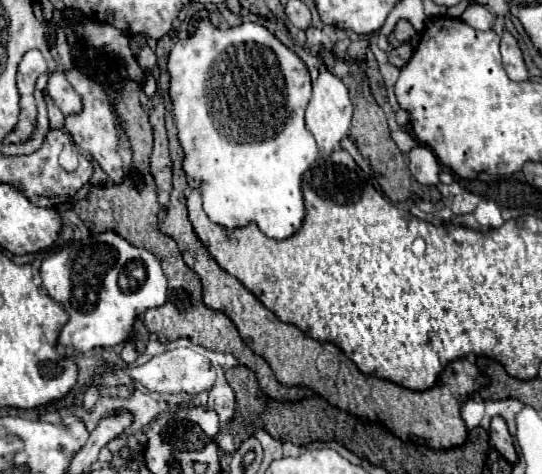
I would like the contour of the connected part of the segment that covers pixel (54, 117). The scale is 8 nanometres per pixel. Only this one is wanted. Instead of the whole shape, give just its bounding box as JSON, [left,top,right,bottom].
[47,102,63,128]

